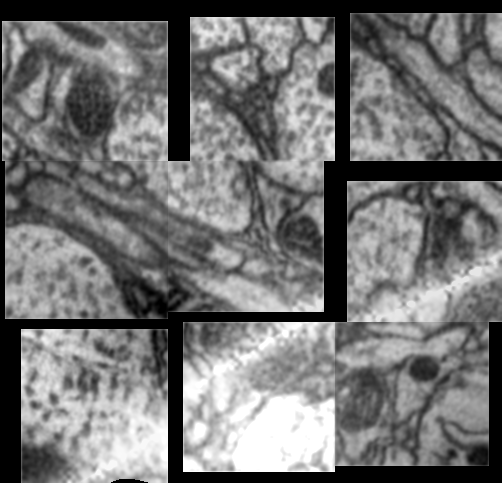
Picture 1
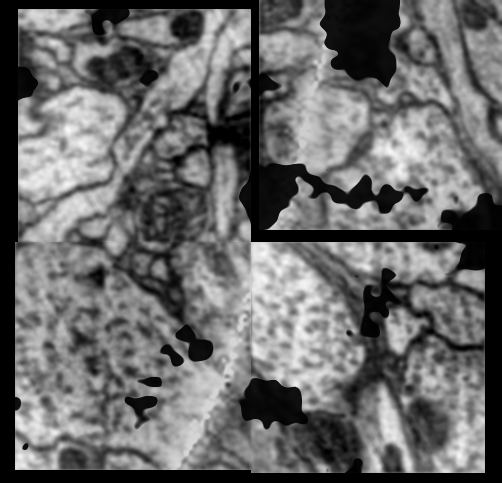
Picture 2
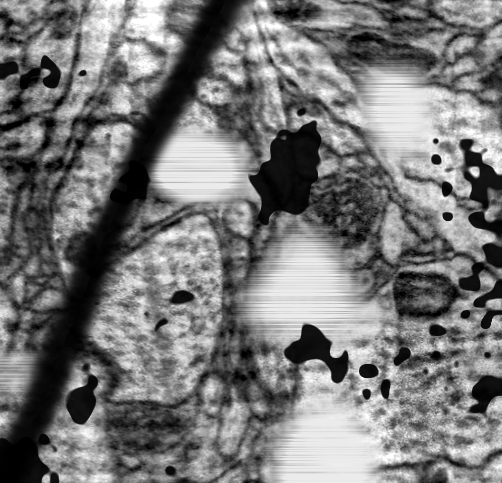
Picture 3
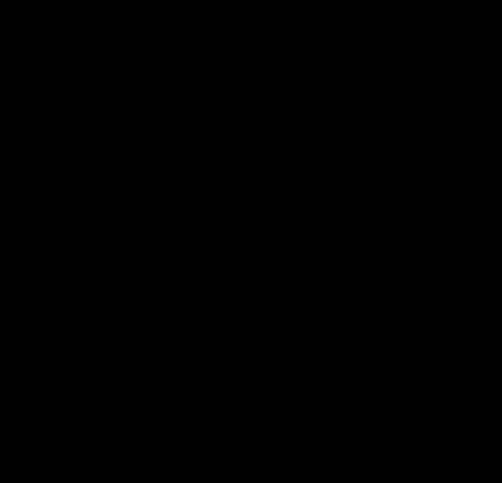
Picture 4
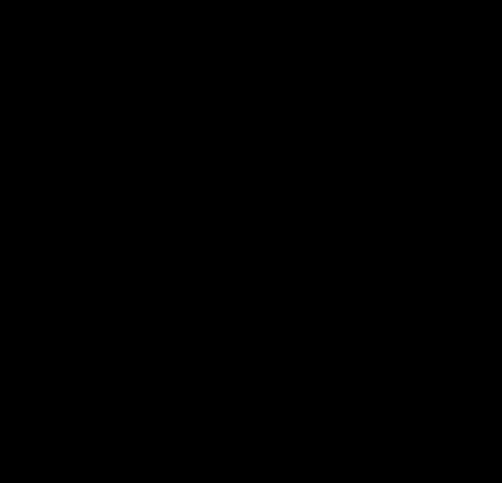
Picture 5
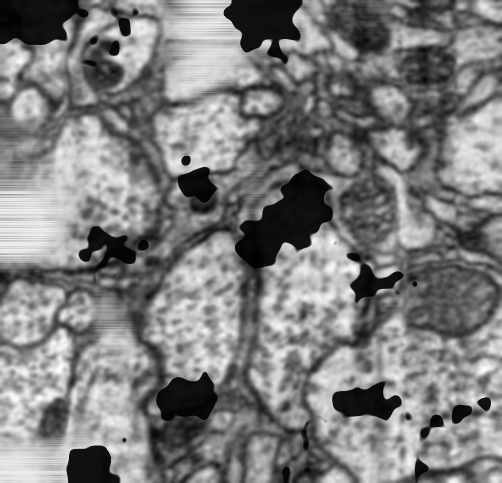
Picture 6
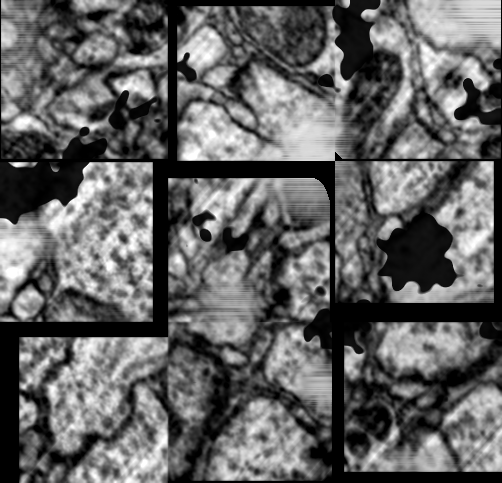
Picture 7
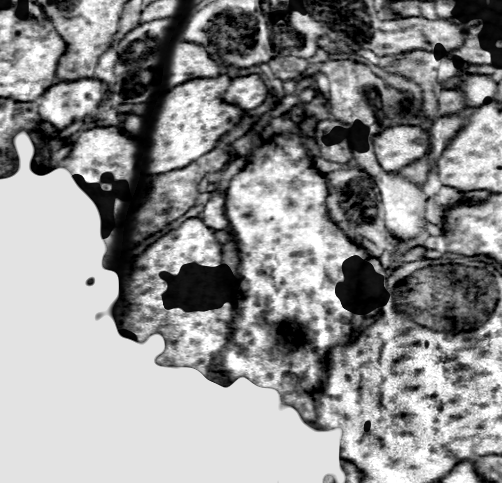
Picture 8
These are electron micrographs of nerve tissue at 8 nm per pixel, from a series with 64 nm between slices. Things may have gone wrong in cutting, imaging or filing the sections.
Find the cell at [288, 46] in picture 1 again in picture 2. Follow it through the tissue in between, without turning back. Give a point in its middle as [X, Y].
[465, 321]

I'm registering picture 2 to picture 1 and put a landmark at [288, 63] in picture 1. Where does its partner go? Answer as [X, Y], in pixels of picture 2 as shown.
[427, 287]

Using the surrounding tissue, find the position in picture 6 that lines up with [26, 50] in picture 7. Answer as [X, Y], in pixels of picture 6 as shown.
[299, 105]

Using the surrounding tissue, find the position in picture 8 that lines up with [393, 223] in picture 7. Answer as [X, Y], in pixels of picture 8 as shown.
[215, 222]

